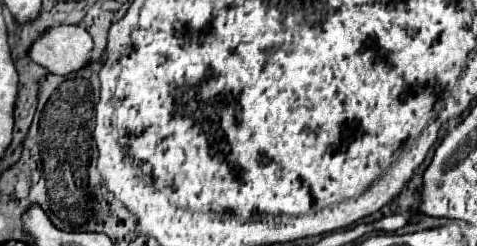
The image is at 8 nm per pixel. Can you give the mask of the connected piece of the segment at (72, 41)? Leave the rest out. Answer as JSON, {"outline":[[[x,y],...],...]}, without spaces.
{"outline":[[[54,26],[46,28],[28,50],[28,56],[52,74],[70,74],[86,60],[92,52],[92,38],[82,26]]]}

